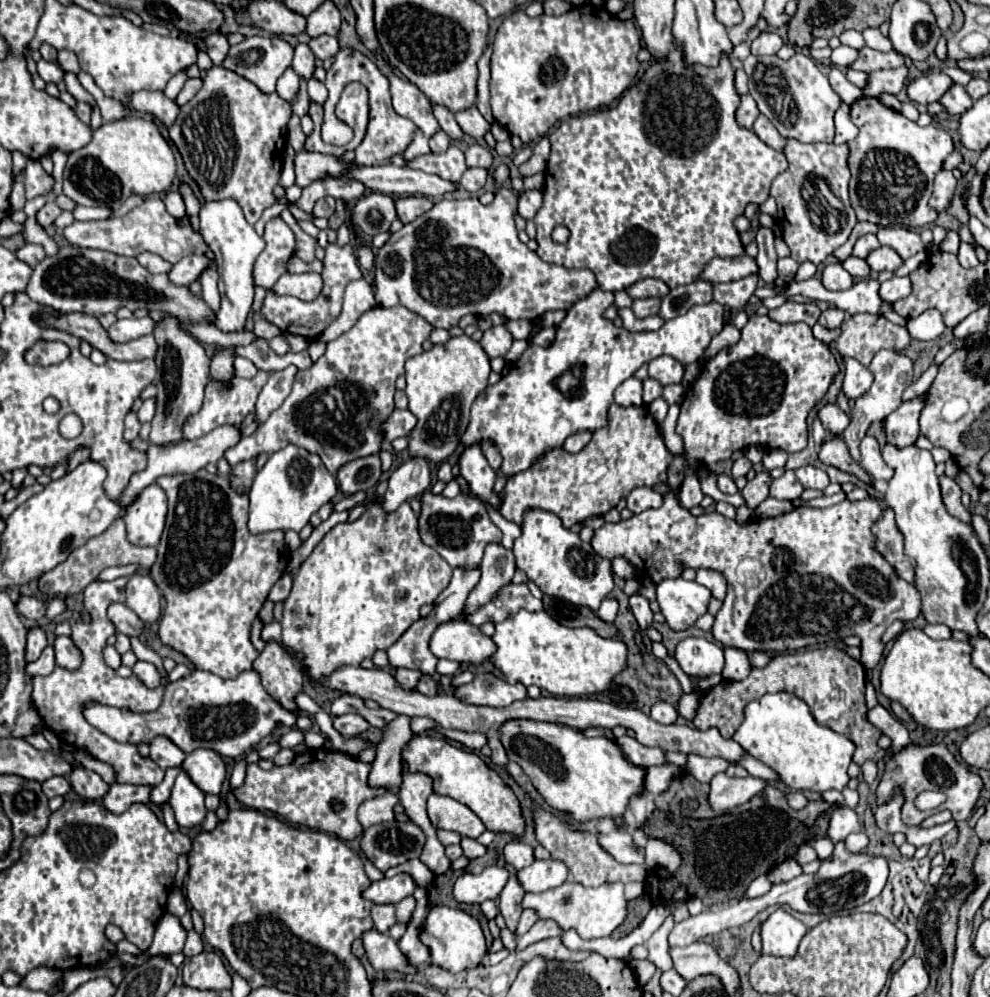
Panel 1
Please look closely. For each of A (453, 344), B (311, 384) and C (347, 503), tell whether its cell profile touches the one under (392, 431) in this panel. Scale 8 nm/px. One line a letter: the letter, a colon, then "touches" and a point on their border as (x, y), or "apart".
A: touches (417, 421)
B: touches (384, 422)
C: apart

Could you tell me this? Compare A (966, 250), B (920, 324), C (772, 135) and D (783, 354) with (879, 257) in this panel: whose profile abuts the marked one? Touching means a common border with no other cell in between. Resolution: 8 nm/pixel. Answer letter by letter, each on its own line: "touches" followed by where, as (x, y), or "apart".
A: apart
B: apart
C: apart
D: apart

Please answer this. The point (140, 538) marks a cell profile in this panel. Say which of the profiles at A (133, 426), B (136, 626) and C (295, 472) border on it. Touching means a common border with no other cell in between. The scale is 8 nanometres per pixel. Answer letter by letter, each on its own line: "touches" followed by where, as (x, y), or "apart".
A: apart
B: apart
C: apart

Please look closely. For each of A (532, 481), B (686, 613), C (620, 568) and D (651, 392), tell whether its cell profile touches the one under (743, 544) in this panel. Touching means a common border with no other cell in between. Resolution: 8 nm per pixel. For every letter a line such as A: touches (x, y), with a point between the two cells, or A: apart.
A: touches (666, 468)
B: touches (668, 578)
C: touches (628, 561)
D: apart

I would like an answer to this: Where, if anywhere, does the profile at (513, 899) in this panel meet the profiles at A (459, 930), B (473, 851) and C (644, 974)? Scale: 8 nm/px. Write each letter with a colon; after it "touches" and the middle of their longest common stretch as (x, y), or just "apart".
A: apart
B: apart
C: apart

